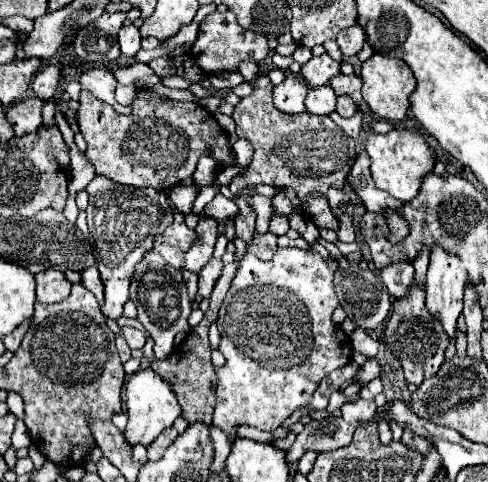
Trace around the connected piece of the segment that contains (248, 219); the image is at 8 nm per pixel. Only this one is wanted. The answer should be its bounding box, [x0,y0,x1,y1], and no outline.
[234,190,256,244]

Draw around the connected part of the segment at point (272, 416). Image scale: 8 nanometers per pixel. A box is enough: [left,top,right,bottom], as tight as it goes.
[212,248,352,442]

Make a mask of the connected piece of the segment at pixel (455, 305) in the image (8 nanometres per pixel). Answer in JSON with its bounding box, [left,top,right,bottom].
[426,244,468,338]

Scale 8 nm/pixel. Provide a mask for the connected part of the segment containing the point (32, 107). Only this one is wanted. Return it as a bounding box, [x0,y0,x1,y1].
[6,98,44,136]

